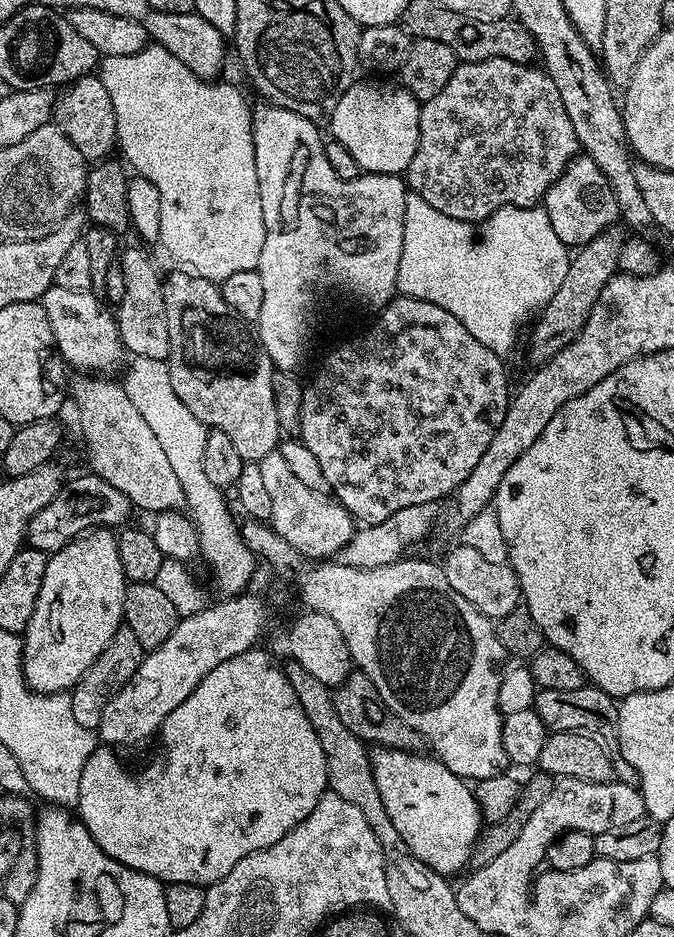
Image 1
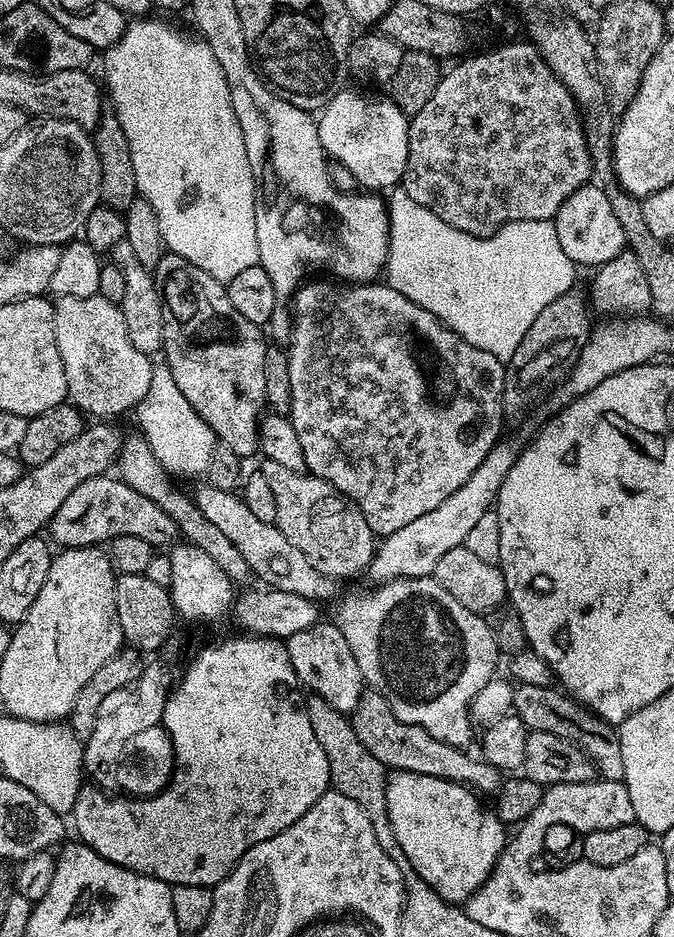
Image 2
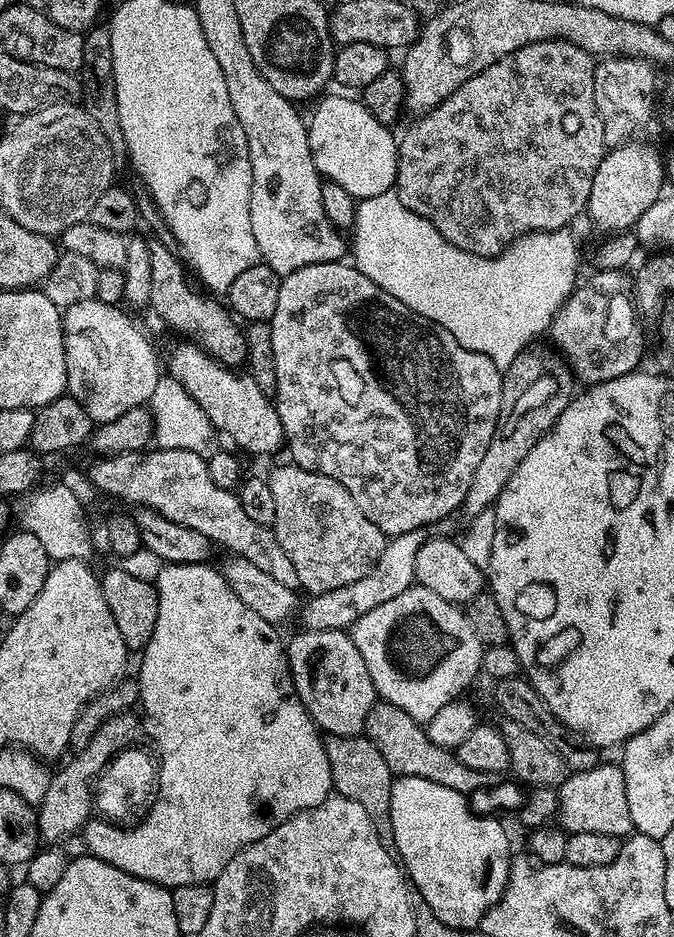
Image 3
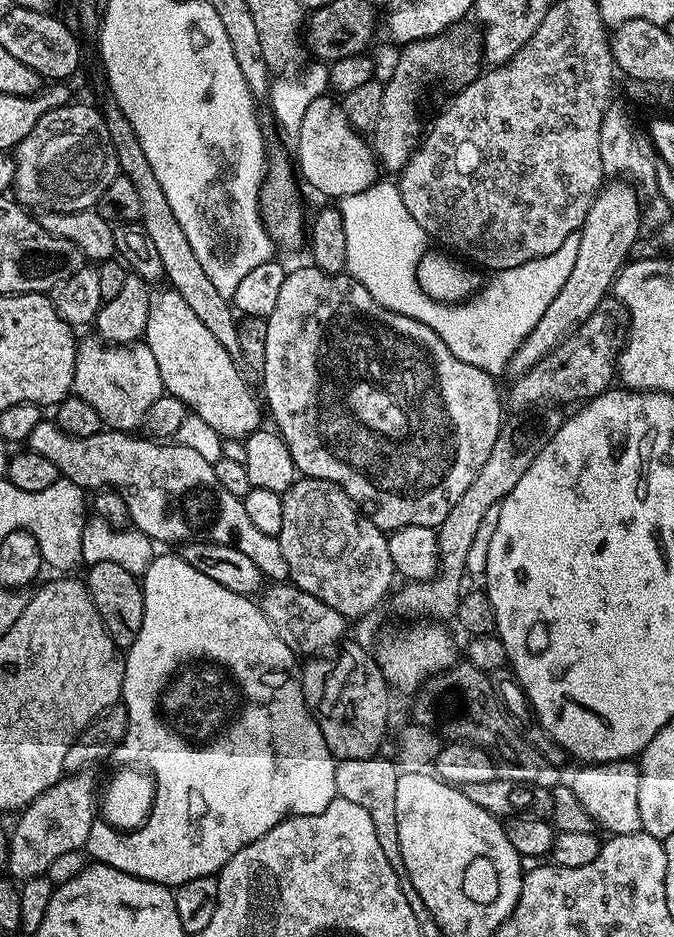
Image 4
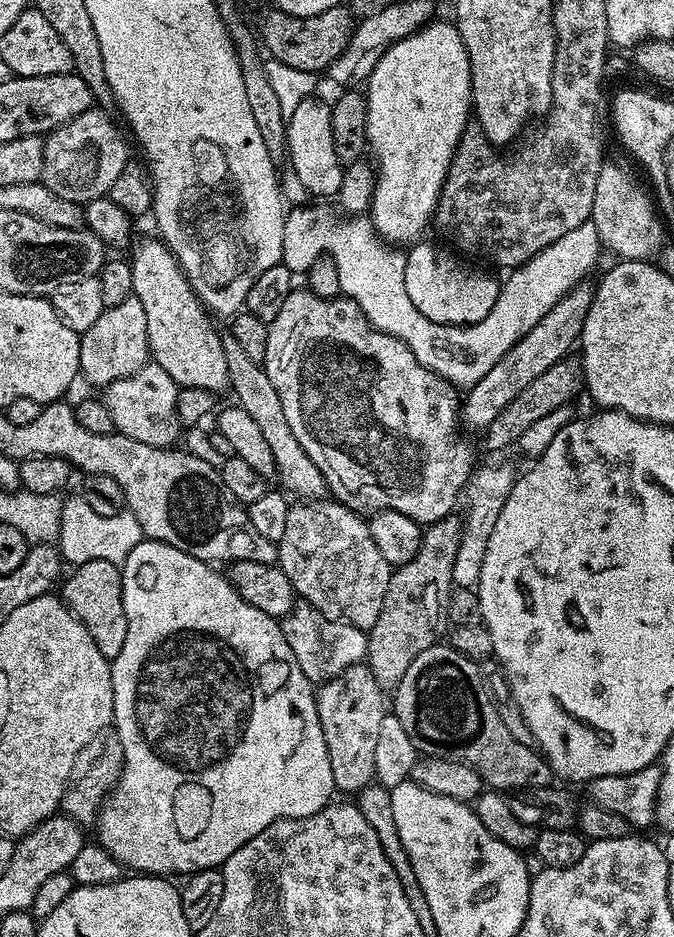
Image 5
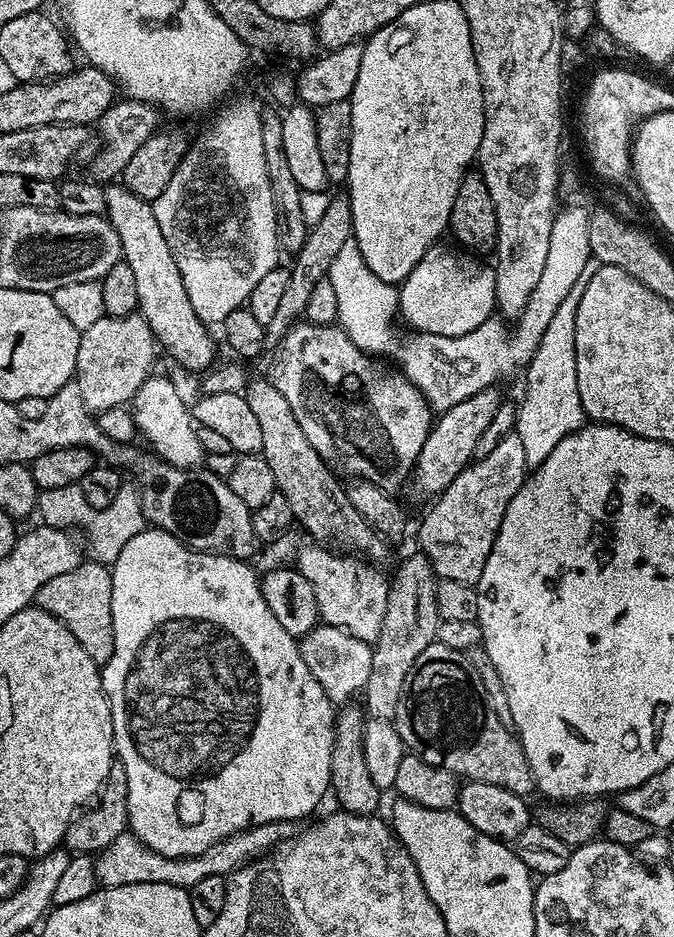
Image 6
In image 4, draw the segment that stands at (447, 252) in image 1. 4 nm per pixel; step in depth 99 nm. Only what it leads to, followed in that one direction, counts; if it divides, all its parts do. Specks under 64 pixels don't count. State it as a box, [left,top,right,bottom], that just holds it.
[338,179,580,374]

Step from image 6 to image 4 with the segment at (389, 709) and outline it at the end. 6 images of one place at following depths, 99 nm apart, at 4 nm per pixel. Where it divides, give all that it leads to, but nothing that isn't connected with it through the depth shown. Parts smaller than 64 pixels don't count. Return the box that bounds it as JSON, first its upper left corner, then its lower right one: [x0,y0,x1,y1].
[390,411,562,622]

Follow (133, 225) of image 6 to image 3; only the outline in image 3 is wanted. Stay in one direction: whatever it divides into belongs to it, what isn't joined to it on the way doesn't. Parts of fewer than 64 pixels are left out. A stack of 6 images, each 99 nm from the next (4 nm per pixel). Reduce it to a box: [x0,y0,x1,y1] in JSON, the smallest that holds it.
[166,343,286,456]

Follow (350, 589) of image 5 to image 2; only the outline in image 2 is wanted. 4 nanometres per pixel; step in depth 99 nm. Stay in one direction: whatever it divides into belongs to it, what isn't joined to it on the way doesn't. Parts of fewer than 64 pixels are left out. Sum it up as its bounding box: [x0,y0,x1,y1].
[262,460,378,582]

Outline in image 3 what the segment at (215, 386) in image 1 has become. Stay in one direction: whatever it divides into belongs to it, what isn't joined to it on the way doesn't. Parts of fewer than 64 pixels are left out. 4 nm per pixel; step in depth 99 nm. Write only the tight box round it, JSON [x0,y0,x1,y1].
[148,242,248,365]

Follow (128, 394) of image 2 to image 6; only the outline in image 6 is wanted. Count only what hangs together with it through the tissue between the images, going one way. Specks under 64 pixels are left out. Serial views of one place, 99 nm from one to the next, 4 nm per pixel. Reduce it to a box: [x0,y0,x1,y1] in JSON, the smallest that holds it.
[130,375,206,469]

